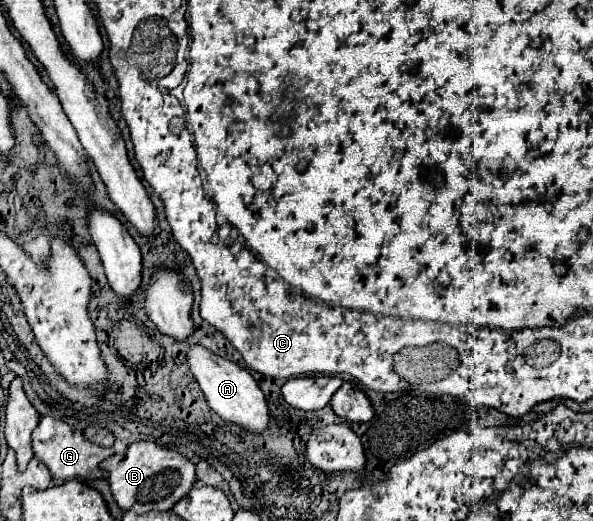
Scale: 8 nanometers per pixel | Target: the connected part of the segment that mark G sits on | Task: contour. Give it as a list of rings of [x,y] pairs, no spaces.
[[[49,415],[41,417],[39,425],[33,431],[33,451],[35,455],[47,463],[51,475],[55,479],[79,479],[79,481],[89,481],[89,479],[103,479],[105,471],[101,471],[101,461],[113,455],[113,449],[99,447],[83,437],[81,431],[73,429],[65,421],[53,419]]]

